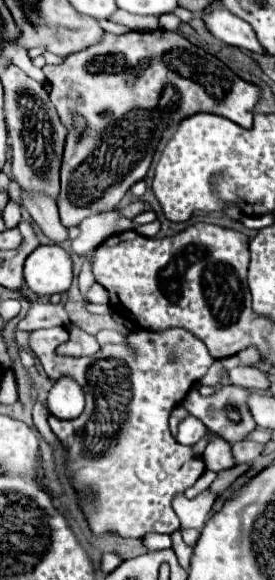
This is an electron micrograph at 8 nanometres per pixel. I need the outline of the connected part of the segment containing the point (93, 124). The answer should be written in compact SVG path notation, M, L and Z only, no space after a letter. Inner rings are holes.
M129 31L125 35L113 35L113 33L105 33L103 35L103 41L97 41L97 45L91 45L79 53L71 53L61 65L45 65L43 67L43 73L47 75L47 81L51 83L51 103L55 105L63 125L69 129L69 137L67 137L67 143L65 143L65 153L63 153L63 167L61 167L61 193L59 193L59 199L57 199L57 205L59 205L59 215L61 215L61 223L65 227L77 227L85 217L91 217L91 215L97 215L97 213L105 213L105 211L113 211L121 197L141 179L145 179L147 175L147 169L151 165L151 159L153 159L153 153L155 153L155 147L159 143L159 135L163 129L167 129L171 123L179 123L183 117L189 117L193 113L199 113L199 111L207 111L207 113L215 113L215 115L223 115L231 121L235 121L237 125L245 129L250 129L253 126L253 107L259 99L259 89L251 83L245 83L243 79L239 79L223 61L219 61L217 57L205 53L203 49L191 45L185 37L181 37L179 33L171 33L171 31ZM79 113L85 121L87 121L87 133L85 137L79 137L75 133L75 119L73 115Z

